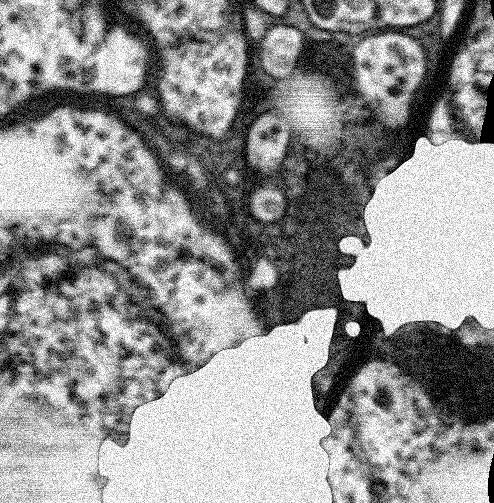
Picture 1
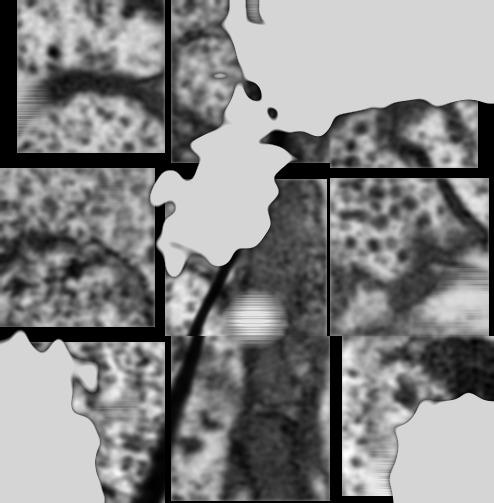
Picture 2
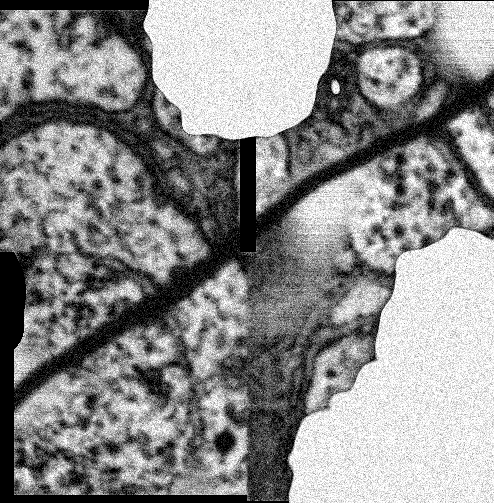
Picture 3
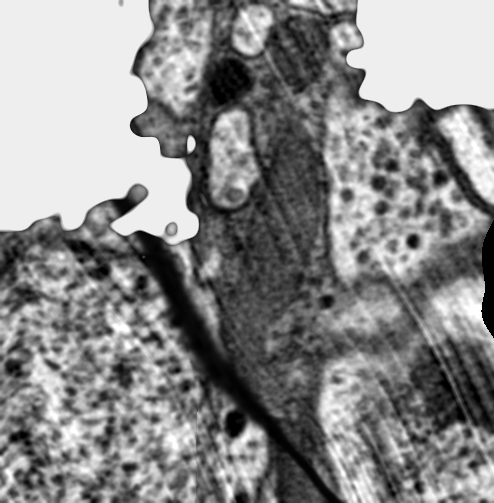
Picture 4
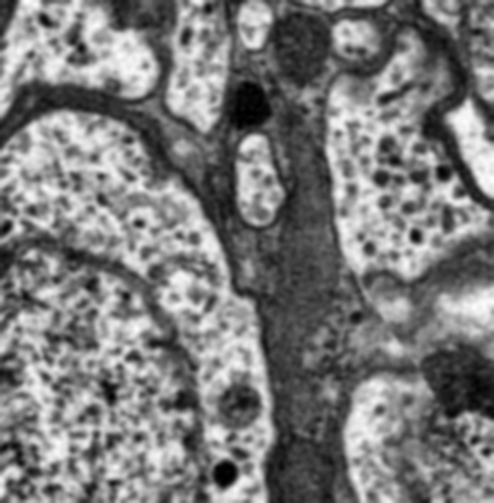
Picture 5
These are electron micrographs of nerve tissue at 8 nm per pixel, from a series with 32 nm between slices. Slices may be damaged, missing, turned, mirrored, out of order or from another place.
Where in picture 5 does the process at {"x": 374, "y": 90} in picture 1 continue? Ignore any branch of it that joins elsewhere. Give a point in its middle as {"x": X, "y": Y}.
{"x": 359, "y": 41}

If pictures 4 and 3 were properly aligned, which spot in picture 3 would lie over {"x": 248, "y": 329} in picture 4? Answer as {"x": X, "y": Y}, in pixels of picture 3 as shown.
{"x": 253, "y": 308}

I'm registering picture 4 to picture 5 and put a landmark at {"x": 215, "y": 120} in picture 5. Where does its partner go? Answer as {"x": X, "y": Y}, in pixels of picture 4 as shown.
{"x": 191, "y": 99}

